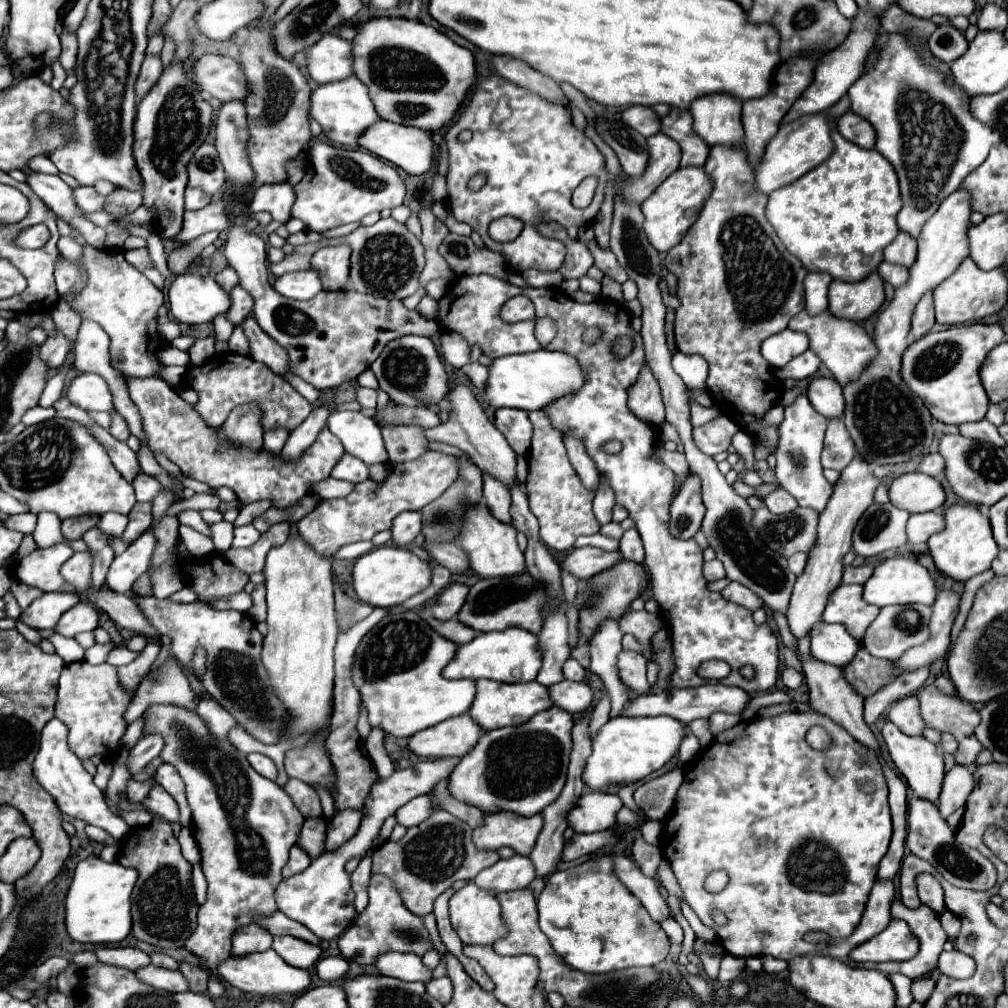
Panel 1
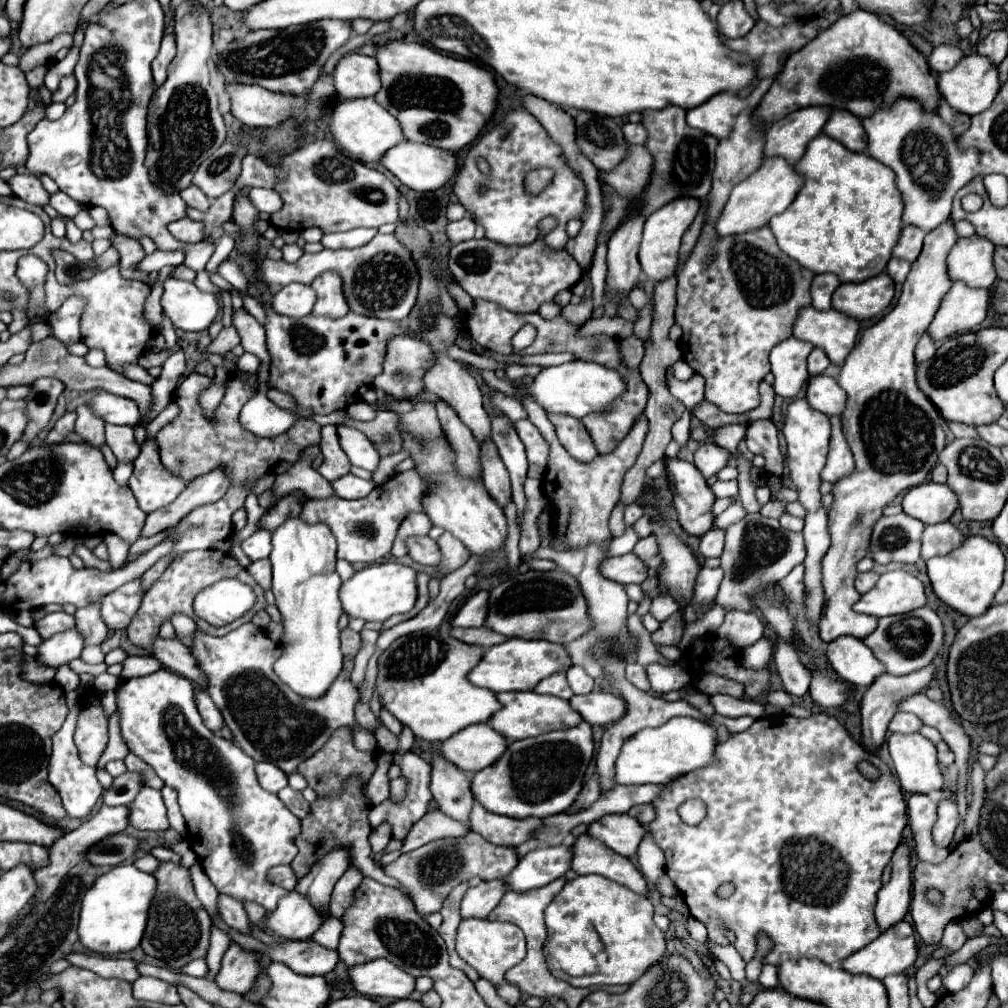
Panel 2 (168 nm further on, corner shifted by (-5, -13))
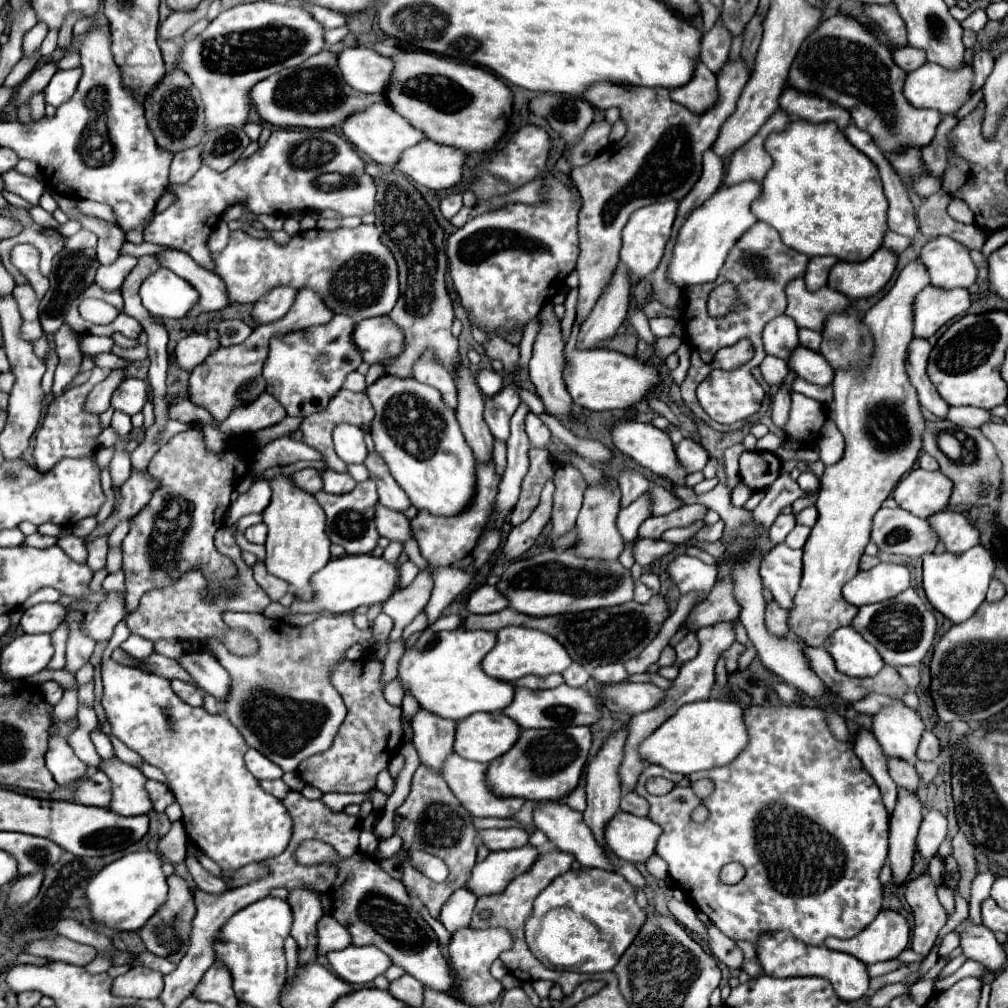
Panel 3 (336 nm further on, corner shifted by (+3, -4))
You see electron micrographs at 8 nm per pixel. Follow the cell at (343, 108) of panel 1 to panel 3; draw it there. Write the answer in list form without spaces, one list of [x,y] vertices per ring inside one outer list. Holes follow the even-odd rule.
[[[385,101],[373,103],[373,105],[369,105],[365,111],[359,111],[359,113],[355,113],[355,115],[349,115],[349,117],[341,123],[341,131],[343,131],[343,135],[347,137],[347,141],[349,141],[357,151],[365,153],[365,155],[371,157],[375,163],[389,165],[389,167],[393,167],[393,165],[397,163],[399,155],[401,155],[407,147],[411,147],[411,145],[419,143],[421,139],[425,139],[425,135],[423,135],[419,129],[411,127],[397,111],[393,111],[393,107],[391,107],[389,103],[385,103]]]

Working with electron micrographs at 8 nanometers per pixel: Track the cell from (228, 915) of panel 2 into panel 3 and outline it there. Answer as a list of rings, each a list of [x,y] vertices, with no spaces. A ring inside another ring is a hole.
[[[187,857],[187,871],[193,877],[193,881],[197,883],[197,887],[205,893],[213,893],[213,895],[223,895],[227,891],[225,883],[213,875],[209,875],[195,857]]]

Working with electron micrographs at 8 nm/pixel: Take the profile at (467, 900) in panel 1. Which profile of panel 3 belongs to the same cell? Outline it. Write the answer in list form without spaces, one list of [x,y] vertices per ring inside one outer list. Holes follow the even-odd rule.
[[[463,927],[461,931],[453,933],[451,943],[449,943],[449,959],[457,973],[457,995],[465,1003],[479,1007],[499,997],[503,987],[497,979],[491,977],[489,967],[503,951],[509,951],[511,947],[513,947],[513,937],[509,935],[509,931],[505,931],[505,927],[487,927],[487,929]]]

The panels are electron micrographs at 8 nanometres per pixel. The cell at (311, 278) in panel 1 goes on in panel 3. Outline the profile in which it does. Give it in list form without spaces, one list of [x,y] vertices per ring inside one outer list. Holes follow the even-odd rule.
[[[275,287],[267,295],[263,295],[255,307],[253,307],[253,317],[259,325],[263,323],[273,323],[281,319],[289,307],[293,305],[293,299],[297,297],[297,291],[293,287]]]

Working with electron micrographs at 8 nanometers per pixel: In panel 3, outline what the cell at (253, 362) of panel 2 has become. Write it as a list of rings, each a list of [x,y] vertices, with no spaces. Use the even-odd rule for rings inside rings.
[[[187,335],[175,347],[175,361],[181,369],[192,371],[207,355],[217,351],[221,345],[217,339],[207,335]]]

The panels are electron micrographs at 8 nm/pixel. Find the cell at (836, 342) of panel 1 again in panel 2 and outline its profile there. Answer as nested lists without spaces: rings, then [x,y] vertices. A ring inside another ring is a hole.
[[[807,306],[799,310],[793,332],[795,338],[823,348],[833,364],[843,364],[847,354],[855,346],[859,322],[833,308],[819,312],[813,306]]]

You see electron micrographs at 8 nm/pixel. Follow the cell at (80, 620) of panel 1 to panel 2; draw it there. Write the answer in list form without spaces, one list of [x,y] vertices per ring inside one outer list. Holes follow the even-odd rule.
[[[73,628],[69,632],[59,632],[55,636],[51,636],[49,640],[43,640],[37,646],[37,656],[35,660],[43,666],[51,666],[51,668],[59,668],[69,664],[71,660],[79,658],[83,650],[83,640],[81,634]]]

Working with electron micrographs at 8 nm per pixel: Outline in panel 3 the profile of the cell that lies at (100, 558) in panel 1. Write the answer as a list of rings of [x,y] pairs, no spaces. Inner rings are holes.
[[[69,613],[67,615],[67,627],[69,627],[69,639],[67,639],[67,665],[65,669],[71,671],[73,675],[81,669],[85,661],[89,661],[93,653],[93,639],[87,635],[81,635],[81,619],[83,615],[79,613]]]

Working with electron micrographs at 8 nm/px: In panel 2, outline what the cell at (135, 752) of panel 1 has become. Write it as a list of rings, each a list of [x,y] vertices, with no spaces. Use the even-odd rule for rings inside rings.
[[[125,772],[117,778],[113,778],[113,784],[109,790],[103,794],[103,804],[105,806],[127,806],[133,802],[137,796],[139,788],[143,786],[143,780],[135,772]]]

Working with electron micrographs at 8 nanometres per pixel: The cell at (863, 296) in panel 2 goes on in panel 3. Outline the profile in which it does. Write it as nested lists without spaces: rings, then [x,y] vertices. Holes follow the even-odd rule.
[[[885,247],[877,249],[863,263],[839,261],[829,273],[829,287],[841,291],[849,299],[863,299],[879,293],[891,279],[897,265],[897,255]]]

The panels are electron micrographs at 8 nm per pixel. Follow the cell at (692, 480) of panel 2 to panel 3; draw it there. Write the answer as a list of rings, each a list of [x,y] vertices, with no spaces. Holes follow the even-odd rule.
[[[619,421],[613,427],[613,443],[615,447],[629,455],[631,459],[635,459],[641,467],[661,475],[663,479],[667,479],[671,485],[685,485],[687,479],[687,471],[685,467],[681,467],[681,463],[677,463],[677,455],[675,455],[675,447],[669,439],[669,435],[665,431],[659,431],[657,427],[649,425],[649,423],[637,423],[637,421]]]

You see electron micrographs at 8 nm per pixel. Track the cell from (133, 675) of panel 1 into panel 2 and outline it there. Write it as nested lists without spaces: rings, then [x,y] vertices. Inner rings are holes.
[[[117,712],[109,718],[109,742],[105,752],[99,758],[99,766],[105,766],[109,760],[125,760],[125,756],[129,754],[129,748],[121,736],[121,728],[119,728],[119,716]]]

